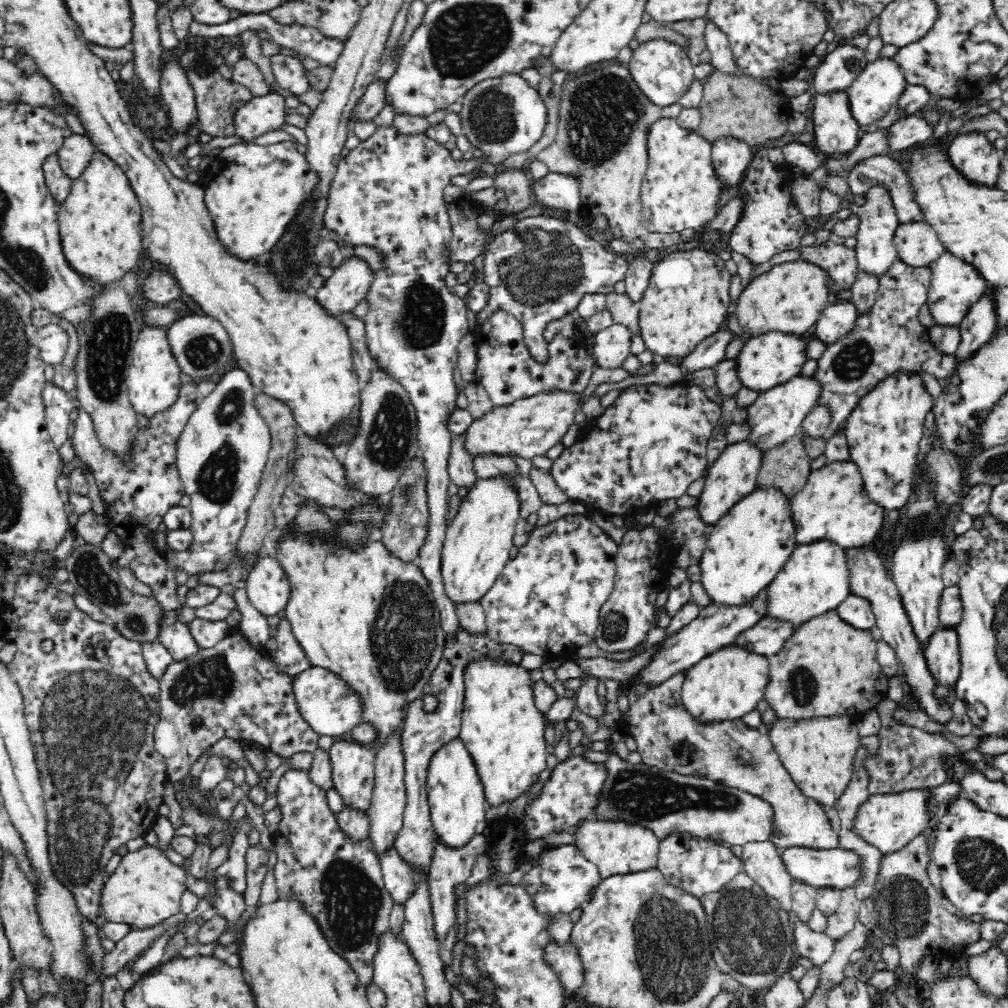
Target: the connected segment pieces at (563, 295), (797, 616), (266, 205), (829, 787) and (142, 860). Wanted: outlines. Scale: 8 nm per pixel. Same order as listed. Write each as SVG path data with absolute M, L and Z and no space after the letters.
M459 197L447 207L453 232L449 240L449 262L470 264L478 256L484 256L482 274L483 283L488 286L488 298L484 308L476 313L477 330L496 310L506 311L522 323L525 343L538 361L547 356L543 332L550 321L572 314L584 295L611 293L616 282L625 280L626 257L594 240L585 225L540 214L522 218L510 230L494 234L478 222L485 208L482 203Z
M829 539L797 544L782 570L768 586L769 616L792 621L798 626L828 610L837 609L852 594L851 573L849 551L840 544Z
M254 142L234 144L223 148L218 160L221 163L219 173L205 186L206 205L216 222L218 237L230 253L238 254L242 259L256 258L260 254L274 250L296 220L302 206L320 186L320 173L310 165L305 154L298 152L292 142L278 142L269 146L260 146Z
M842 715L801 719L777 716L767 729L776 753L798 787L824 807L833 807L854 772L854 759L861 746L856 723Z
M146 843L134 852L122 856L119 866L106 878L101 892L101 909L107 921L126 922L136 929L154 926L181 910L181 898L186 892L187 870L172 862L157 845Z

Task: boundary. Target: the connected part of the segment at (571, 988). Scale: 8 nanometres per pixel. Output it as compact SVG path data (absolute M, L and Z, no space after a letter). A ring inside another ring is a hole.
M572 939L561 945L552 942L547 947L545 958L557 973L568 994L576 994L582 990L585 969L579 949Z

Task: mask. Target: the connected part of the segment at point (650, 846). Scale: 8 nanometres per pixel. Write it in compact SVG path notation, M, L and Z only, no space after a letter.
M622 819L584 821L574 834L574 844L590 862L598 867L601 878L630 871L648 870L657 866L660 838L649 827Z

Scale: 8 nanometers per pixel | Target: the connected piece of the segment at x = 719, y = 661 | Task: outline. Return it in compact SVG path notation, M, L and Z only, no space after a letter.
M730 643L706 655L700 662L693 664L686 670L685 681L682 685L682 701L685 707L694 716L706 721L720 719L738 719L744 714L757 708L758 701L765 696L765 690L769 681L770 659L765 654L758 654L750 649Z

